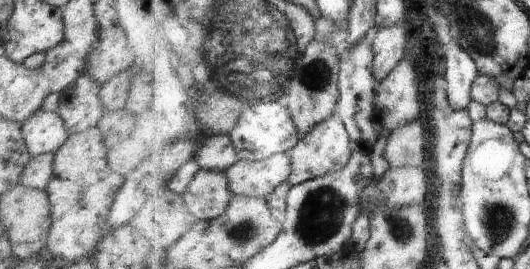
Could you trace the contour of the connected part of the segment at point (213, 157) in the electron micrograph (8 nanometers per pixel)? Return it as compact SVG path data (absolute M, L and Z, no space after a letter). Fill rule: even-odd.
M216 134L203 142L196 160L202 164L202 168L227 172L239 161L239 151L232 142L231 135Z

